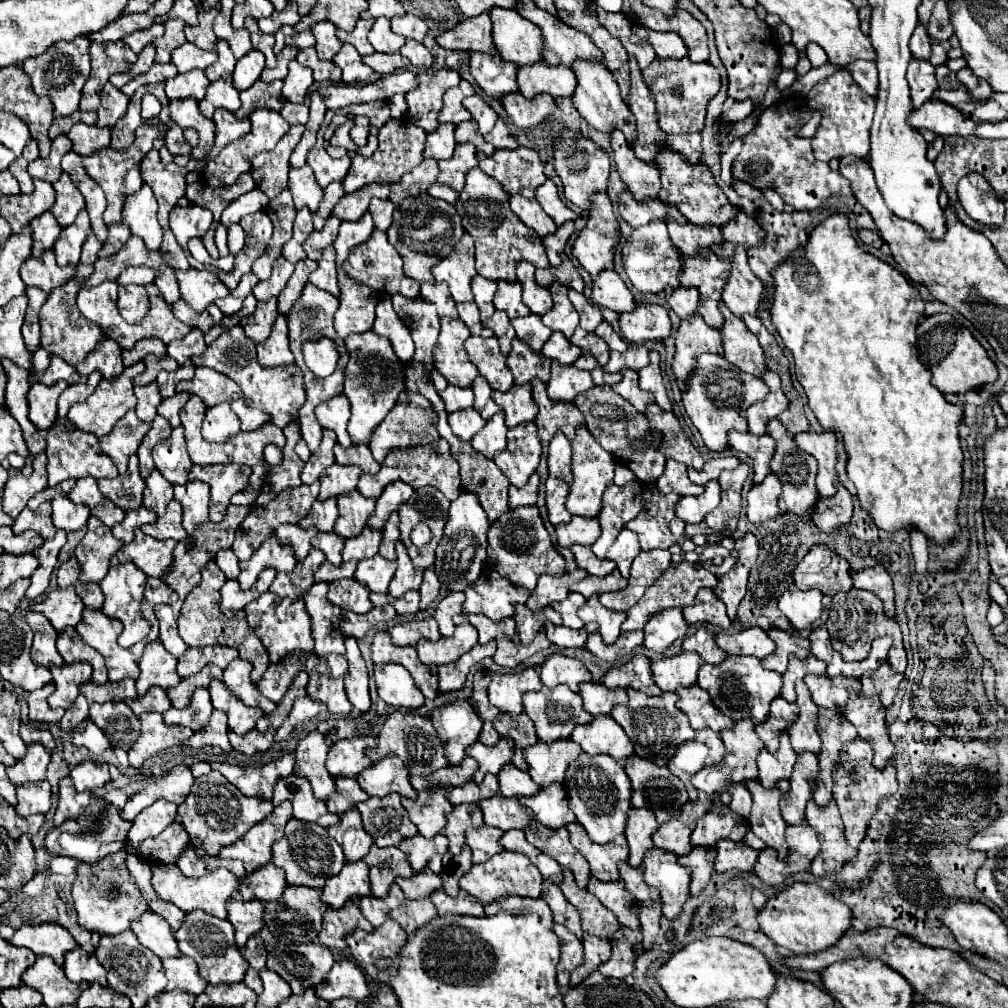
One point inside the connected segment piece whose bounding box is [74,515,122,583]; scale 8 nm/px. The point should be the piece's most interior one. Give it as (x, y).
(94, 551)

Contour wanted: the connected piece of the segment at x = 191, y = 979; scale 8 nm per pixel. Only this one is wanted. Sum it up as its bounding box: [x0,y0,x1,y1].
[162,955,208,995]

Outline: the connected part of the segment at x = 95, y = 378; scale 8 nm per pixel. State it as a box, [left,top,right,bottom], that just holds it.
[58,371,102,417]

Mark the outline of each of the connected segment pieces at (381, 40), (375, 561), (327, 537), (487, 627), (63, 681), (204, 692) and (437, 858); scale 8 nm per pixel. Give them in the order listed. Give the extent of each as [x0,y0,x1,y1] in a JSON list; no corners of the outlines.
[[368,19,404,53],[354,557,396,593],[312,533,344,565],[454,613,520,643],[48,663,82,709],[164,687,212,731],[428,845,472,897]]

